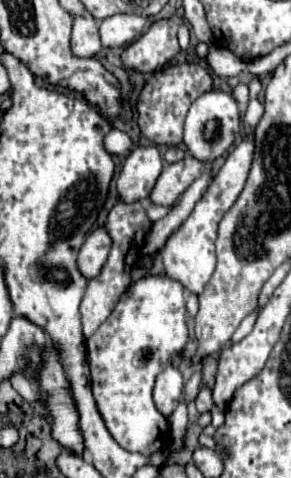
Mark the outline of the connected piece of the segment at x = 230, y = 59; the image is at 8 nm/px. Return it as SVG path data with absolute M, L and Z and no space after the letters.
M210 46L210 52L208 52L206 62L212 68L212 72L218 74L220 78L238 76L246 68L246 62L244 60L236 58L230 50L218 48L218 46Z

